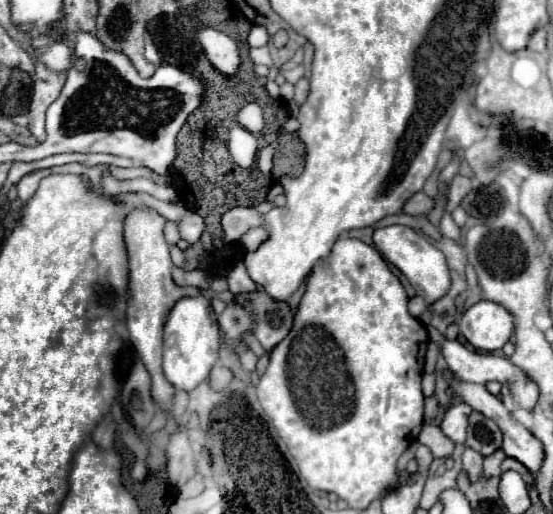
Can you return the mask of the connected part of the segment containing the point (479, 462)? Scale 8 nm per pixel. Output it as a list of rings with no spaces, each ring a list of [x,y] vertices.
[[[465,448],[465,452],[463,452],[463,468],[469,474],[471,482],[481,476],[481,472],[483,472],[481,466],[483,466],[483,456],[477,454],[473,448]]]

